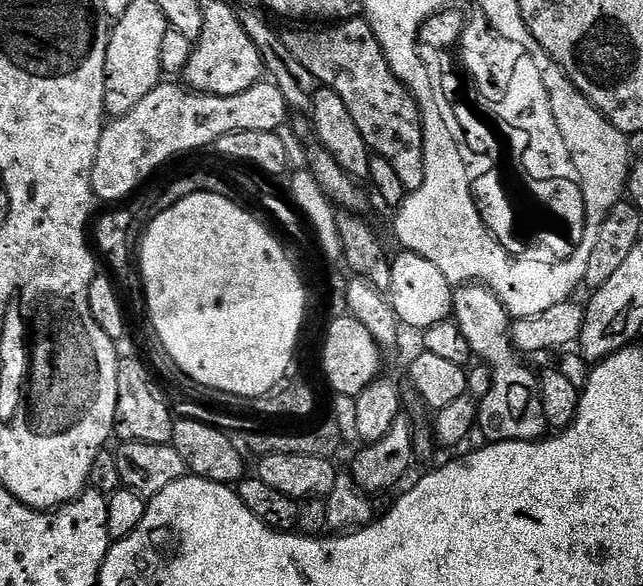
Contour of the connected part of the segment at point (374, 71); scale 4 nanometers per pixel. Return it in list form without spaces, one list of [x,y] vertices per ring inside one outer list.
[[[349,18],[324,27],[328,28],[281,31],[280,41],[323,87],[332,88],[346,102],[346,110],[350,110],[350,118],[354,118],[354,126],[358,126],[368,151],[390,162],[405,193],[418,190],[422,178],[426,178],[421,102],[408,93],[409,85],[394,74],[367,19]]]

